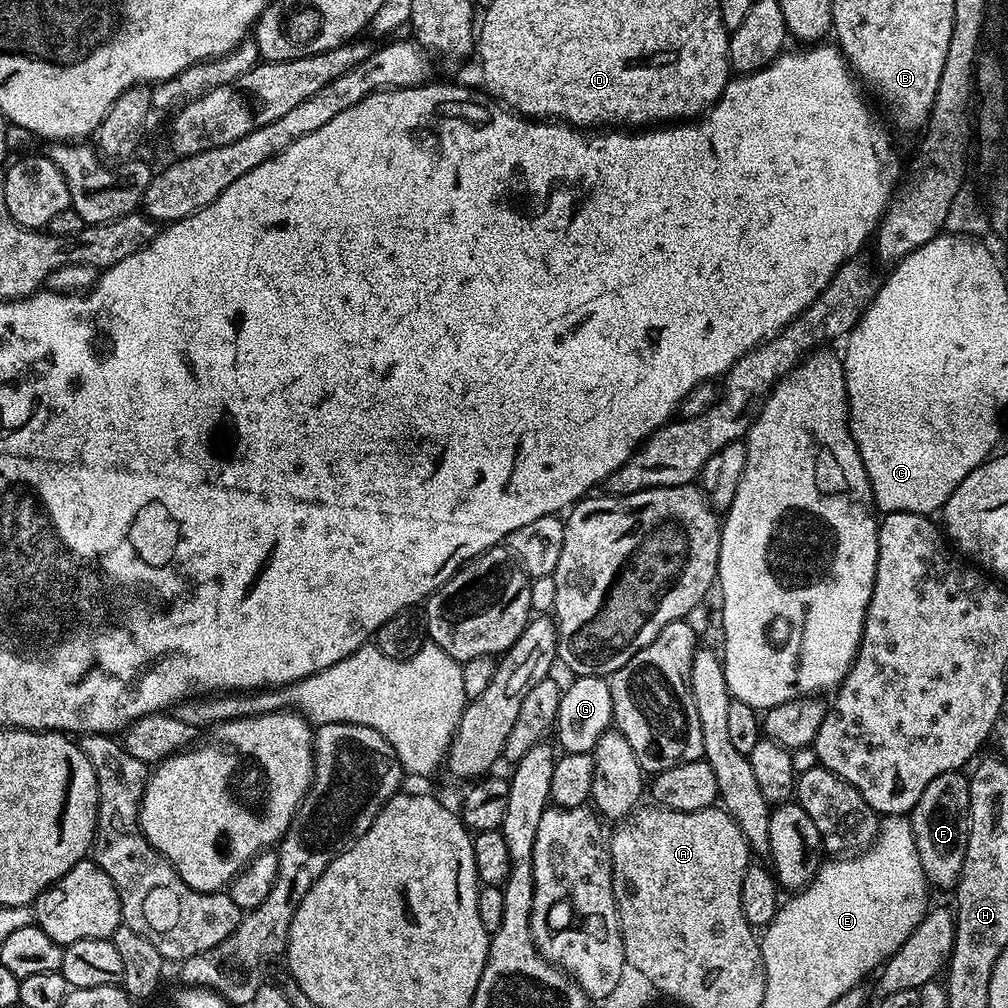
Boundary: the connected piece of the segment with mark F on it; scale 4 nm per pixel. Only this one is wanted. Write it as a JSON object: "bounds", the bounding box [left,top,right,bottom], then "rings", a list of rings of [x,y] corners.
{"bounds":[910,770,969,890],"rings":[[[960,770],[938,774],[938,778],[922,790],[922,798],[918,798],[913,806],[910,813],[912,829],[918,846],[918,858],[929,885],[936,887],[937,884],[940,888],[952,890],[960,880],[966,858],[969,810],[968,776]]]}

